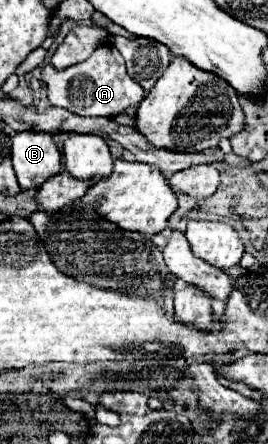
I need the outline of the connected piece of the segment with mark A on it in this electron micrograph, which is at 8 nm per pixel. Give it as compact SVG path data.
M101 44L85 62L81 64L73 64L73 68L65 68L61 72L57 72L57 68L53 68L51 64L45 64L41 70L41 80L47 84L47 98L53 106L65 108L77 116L117 116L121 114L125 108L129 106L137 106L141 102L141 98L145 96L143 88L133 82L129 78L129 74L125 72L125 62L123 56L117 52L117 48L113 48L111 44Z

